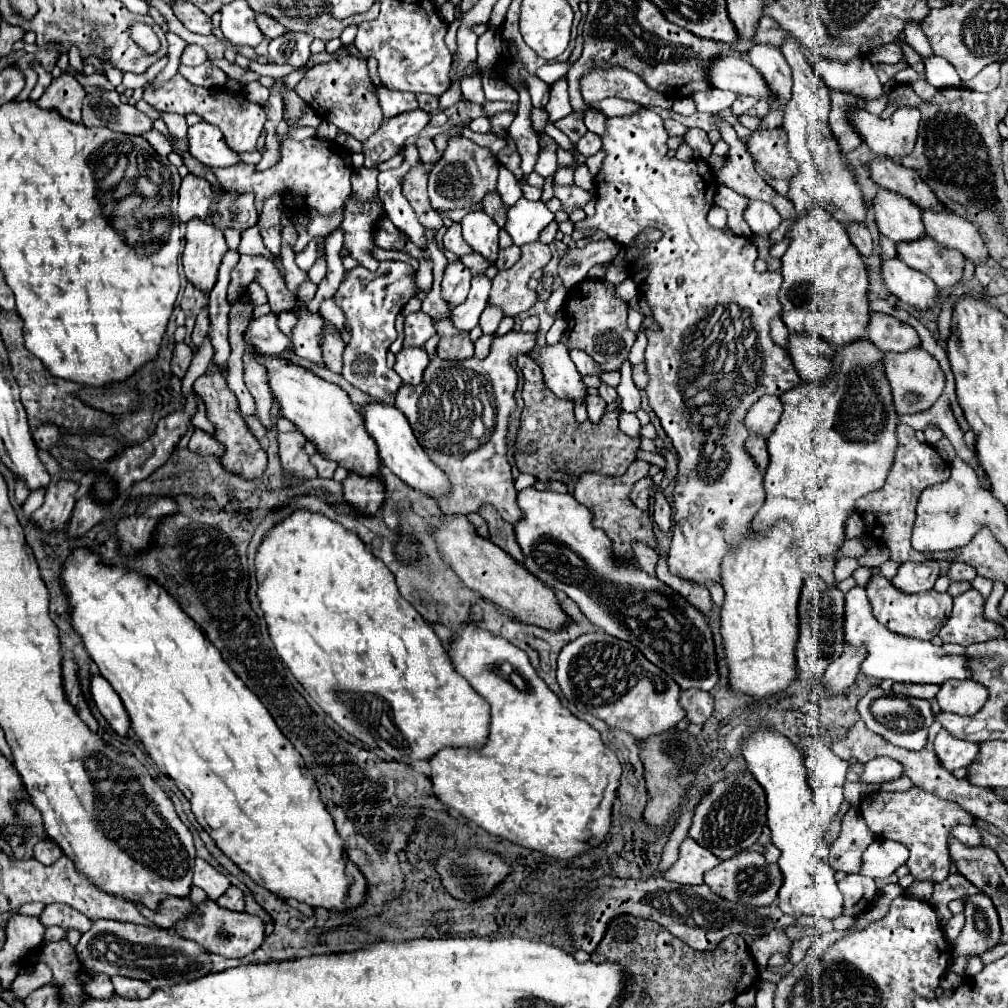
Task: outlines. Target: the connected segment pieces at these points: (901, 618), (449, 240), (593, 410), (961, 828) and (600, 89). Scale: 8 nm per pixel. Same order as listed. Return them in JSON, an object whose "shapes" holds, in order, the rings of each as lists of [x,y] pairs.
{"shapes":[[[[874,569],[874,577],[866,585],[866,591],[868,591],[870,605],[872,605],[872,613],[878,619],[878,623],[888,627],[888,631],[922,639],[922,641],[930,641],[932,637],[936,637],[952,611],[952,597],[948,593],[936,593],[934,589],[926,593],[916,593],[916,595],[900,593],[898,589],[892,587],[888,579],[884,579],[878,573],[878,569]]],[[[452,223],[452,227],[446,229],[444,233],[444,247],[456,255],[468,255],[472,253],[472,247],[462,239],[462,229],[460,223]]],[[[590,395],[588,401],[586,401],[586,405],[588,405],[588,419],[594,421],[594,423],[598,423],[600,417],[602,417],[602,413],[604,413],[606,401],[602,397],[598,397],[598,395]]],[[[956,825],[950,833],[966,846],[975,847],[982,845],[982,835],[980,835],[980,831],[974,825]]],[[[606,67],[606,69],[592,69],[588,75],[582,77],[580,81],[580,91],[586,103],[590,101],[600,101],[604,97],[620,97],[634,101],[642,107],[662,107],[662,109],[672,109],[672,99],[652,91],[646,87],[646,83],[622,69],[622,67]]]]}

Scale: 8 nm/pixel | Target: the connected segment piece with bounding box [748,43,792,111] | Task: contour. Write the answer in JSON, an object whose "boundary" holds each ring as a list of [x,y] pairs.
{"boundary":[[[758,43],[750,49],[748,59],[760,71],[760,75],[766,79],[770,91],[774,91],[772,99],[768,101],[768,107],[784,111],[786,103],[790,101],[792,75],[790,75],[790,67],[788,67],[782,51],[772,45]]]}

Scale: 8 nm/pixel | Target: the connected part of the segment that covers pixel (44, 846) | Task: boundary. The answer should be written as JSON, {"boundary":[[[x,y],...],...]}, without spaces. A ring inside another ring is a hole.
{"boundary":[[[42,839],[40,843],[36,843],[34,847],[34,857],[44,863],[44,865],[52,865],[54,861],[58,861],[62,857],[62,849],[50,841],[50,839]]]}

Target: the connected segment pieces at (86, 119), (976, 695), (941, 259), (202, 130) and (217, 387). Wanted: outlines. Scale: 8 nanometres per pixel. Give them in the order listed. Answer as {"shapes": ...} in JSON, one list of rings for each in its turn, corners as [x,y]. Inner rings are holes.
{"shapes":[[[[106,89],[88,91],[82,105],[84,127],[108,127],[110,131],[140,135],[152,129],[152,121],[136,107],[122,103],[118,95]]],[[[946,681],[936,695],[936,701],[942,711],[956,713],[964,717],[976,715],[988,699],[988,691],[984,685],[976,681]]],[[[928,235],[914,243],[900,243],[898,255],[908,267],[928,275],[940,289],[950,289],[962,279],[964,257],[958,251],[942,249]]],[[[200,121],[192,125],[188,129],[188,145],[192,157],[196,157],[206,167],[232,167],[234,163],[240,163],[238,153],[226,147],[222,131],[210,123]]],[[[210,363],[206,373],[196,379],[194,391],[202,399],[206,399],[206,415],[216,425],[216,441],[220,441],[226,447],[226,453],[220,459],[224,469],[228,469],[232,473],[238,473],[238,475],[242,475],[246,479],[260,477],[264,473],[264,469],[266,469],[266,451],[262,449],[262,445],[252,435],[252,431],[248,429],[246,421],[240,415],[238,399],[226,385],[226,367],[214,367],[214,363]]]]}

